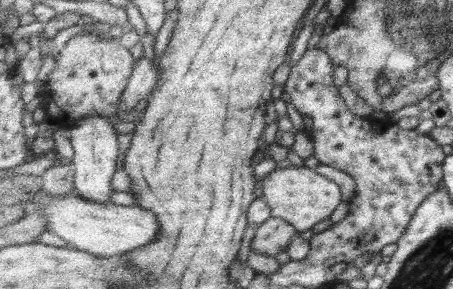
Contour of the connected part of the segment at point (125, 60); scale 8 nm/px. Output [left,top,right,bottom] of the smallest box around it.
[42,32,136,128]

